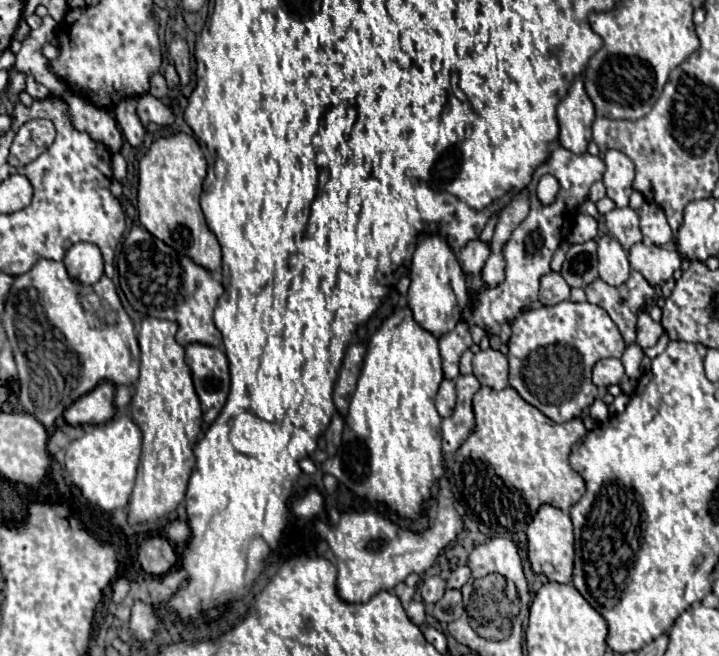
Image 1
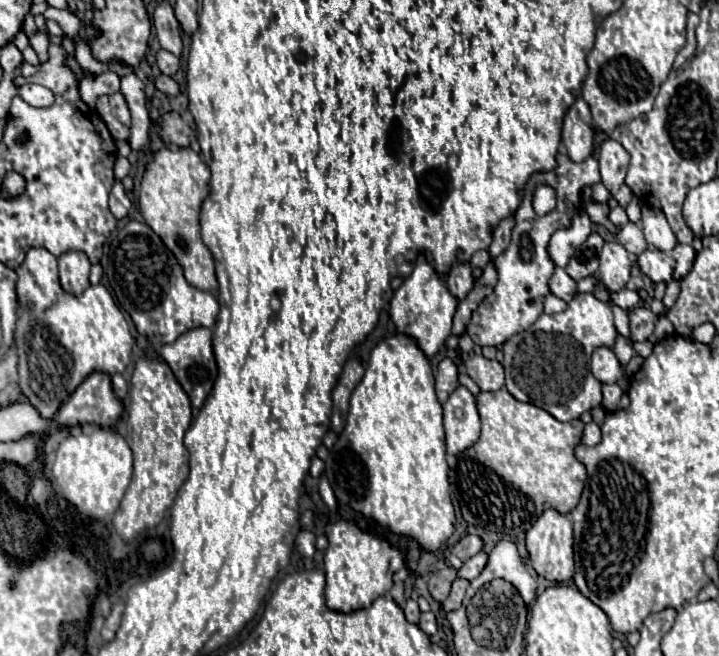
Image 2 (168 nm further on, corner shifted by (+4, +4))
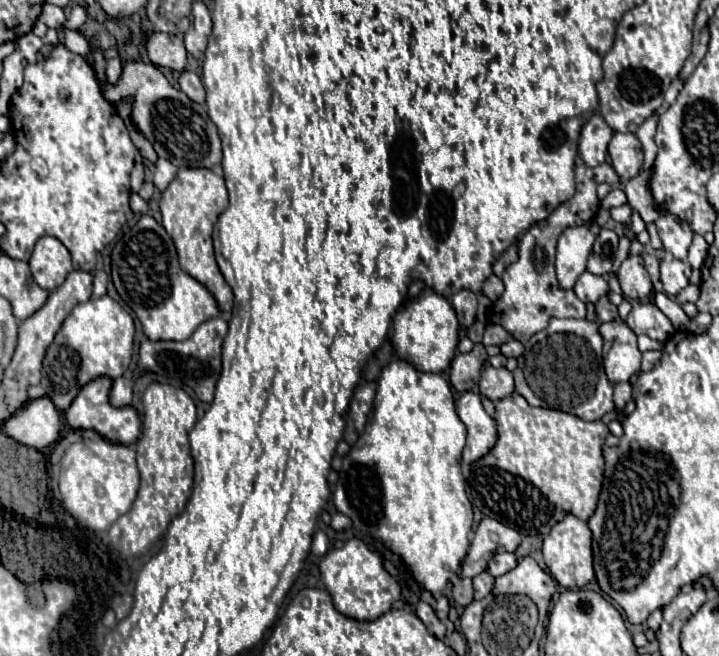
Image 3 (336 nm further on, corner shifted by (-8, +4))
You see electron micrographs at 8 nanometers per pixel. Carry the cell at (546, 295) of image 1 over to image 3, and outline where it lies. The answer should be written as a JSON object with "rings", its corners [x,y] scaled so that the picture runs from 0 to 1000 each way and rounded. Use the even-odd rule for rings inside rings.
{"rings":[[[812,415],[801,436],[798,436],[798,445],[807,457],[812,457],[815,463],[818,460],[829,460],[832,454],[837,454],[840,448],[846,448],[846,427],[837,424],[837,421],[829,421],[829,418],[821,418],[821,415]]]}

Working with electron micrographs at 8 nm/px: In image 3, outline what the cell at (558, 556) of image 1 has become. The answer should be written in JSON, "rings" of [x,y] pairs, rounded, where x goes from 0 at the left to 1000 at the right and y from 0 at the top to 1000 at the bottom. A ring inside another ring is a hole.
{"rings":[[[790,784],[782,796],[776,796],[765,814],[757,820],[754,845],[765,875],[776,884],[784,896],[812,896],[826,884],[826,863],[823,863],[823,811],[815,796],[804,793],[801,787]]]}

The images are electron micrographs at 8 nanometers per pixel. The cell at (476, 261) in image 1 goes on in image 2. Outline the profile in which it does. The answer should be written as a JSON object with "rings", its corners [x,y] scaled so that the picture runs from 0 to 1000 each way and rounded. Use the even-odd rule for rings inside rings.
{"rings":[[[634,399],[634,402],[629,402],[629,412],[623,415],[620,433],[623,433],[623,442],[637,457],[643,457],[654,445],[654,439],[659,433],[659,409],[656,409],[656,402],[654,399]]]}

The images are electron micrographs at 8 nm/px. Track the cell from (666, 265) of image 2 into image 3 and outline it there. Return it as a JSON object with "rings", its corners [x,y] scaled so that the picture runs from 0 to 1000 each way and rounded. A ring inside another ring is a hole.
{"rings":[[[921,396],[918,399],[918,418],[921,418],[921,436],[926,451],[937,454],[949,439],[957,436],[957,421],[960,421],[960,405],[946,399],[946,396]]]}

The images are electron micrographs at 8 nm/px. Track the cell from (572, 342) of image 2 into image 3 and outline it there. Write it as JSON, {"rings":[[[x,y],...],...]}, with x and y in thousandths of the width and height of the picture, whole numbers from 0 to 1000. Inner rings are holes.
{"rings":[[[843,451],[829,460],[829,470],[829,491],[773,485],[765,488],[759,503],[732,521],[732,537],[720,546],[720,561],[715,564],[715,582],[718,598],[726,601],[737,619],[782,625],[809,640],[834,640],[843,628],[854,625],[851,585],[837,558],[837,512],[832,509],[832,494],[854,488],[860,473]]]}

